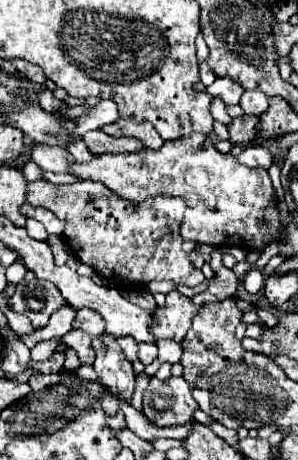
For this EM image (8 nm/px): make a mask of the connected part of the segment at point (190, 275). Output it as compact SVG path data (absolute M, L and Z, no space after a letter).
M47 180L31 182L27 186L27 202L33 206L43 206L51 210L57 218L63 218L67 222L65 226L65 240L71 248L71 252L95 272L99 272L103 278L113 278L115 282L121 282L121 278L129 282L151 282L151 280L171 280L175 284L185 286L199 286L205 276L199 268L195 268L189 262L189 256L181 250L181 218L185 212L185 202L181 198L153 198L145 202L129 202L117 194L113 194L107 186L101 186L101 182L77 182L77 184L51 184Z

